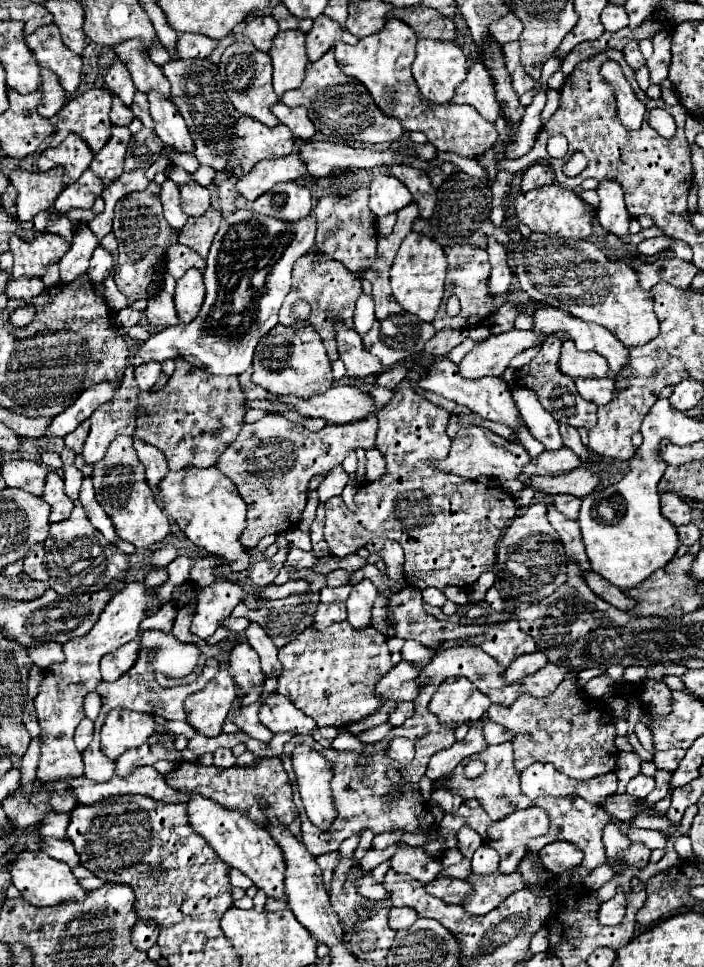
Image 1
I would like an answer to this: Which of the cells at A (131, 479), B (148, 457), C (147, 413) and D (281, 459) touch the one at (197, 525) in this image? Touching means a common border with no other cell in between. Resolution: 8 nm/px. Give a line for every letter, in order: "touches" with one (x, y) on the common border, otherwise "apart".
A: touches (162, 509)
B: touches (163, 478)
C: touches (192, 466)
D: touches (241, 499)

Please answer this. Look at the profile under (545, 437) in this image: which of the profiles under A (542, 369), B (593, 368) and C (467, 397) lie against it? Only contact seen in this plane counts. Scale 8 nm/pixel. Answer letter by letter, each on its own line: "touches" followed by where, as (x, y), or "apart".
A: touches (538, 400)
B: apart
C: touches (515, 405)

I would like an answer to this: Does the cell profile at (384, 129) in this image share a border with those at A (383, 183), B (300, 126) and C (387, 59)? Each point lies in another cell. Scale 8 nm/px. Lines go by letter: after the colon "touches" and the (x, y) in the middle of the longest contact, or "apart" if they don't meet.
A: apart
B: touches (305, 109)
C: touches (367, 91)

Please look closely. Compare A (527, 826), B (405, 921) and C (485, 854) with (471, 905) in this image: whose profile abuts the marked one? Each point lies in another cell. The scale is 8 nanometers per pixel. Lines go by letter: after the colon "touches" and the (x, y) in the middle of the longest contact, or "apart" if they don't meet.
A: touches (507, 873)
B: apart
C: touches (485, 874)

